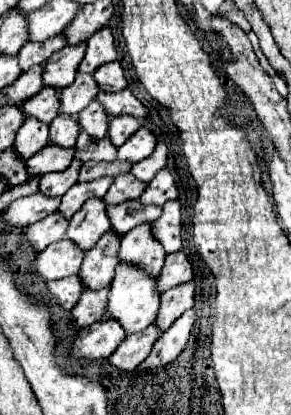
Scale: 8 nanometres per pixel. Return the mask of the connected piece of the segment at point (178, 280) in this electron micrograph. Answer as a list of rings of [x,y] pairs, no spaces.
[[[178,250],[178,252],[172,252],[166,256],[158,286],[160,286],[160,292],[166,292],[168,288],[182,284],[182,282],[188,282],[192,278],[194,278],[194,272],[192,272],[190,262],[188,262],[186,254],[182,250]]]

